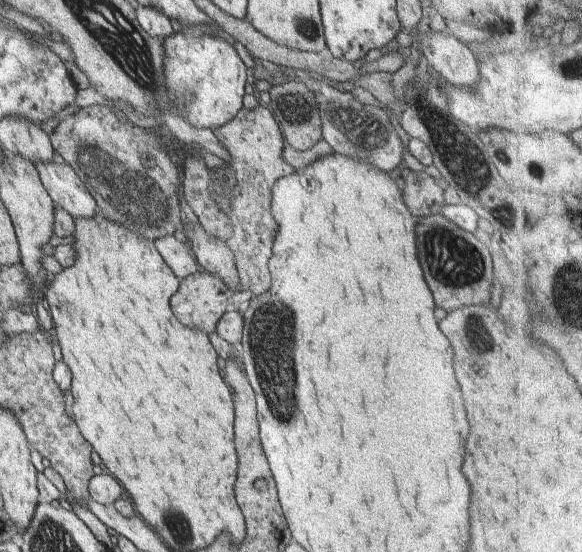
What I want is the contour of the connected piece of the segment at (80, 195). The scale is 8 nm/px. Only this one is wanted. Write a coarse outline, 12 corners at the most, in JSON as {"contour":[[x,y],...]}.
{"contour":[[34,162],[56,207],[75,219],[99,212],[67,162]]}

